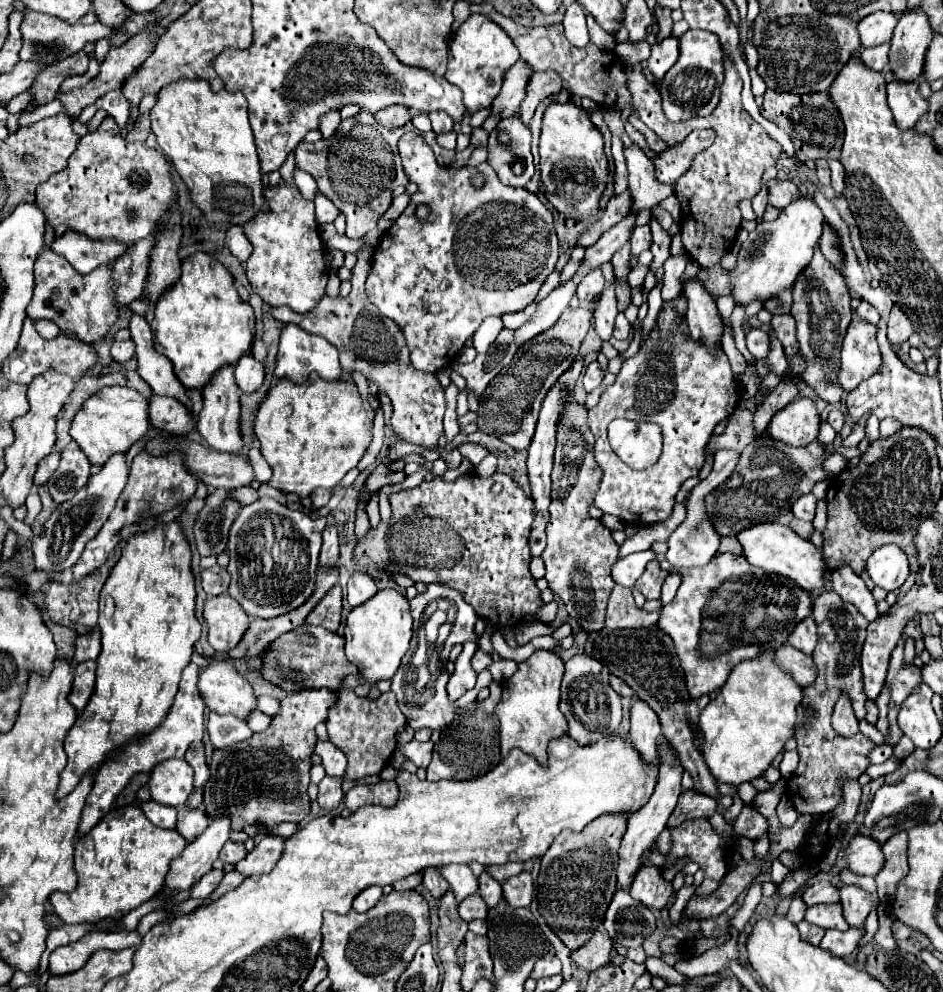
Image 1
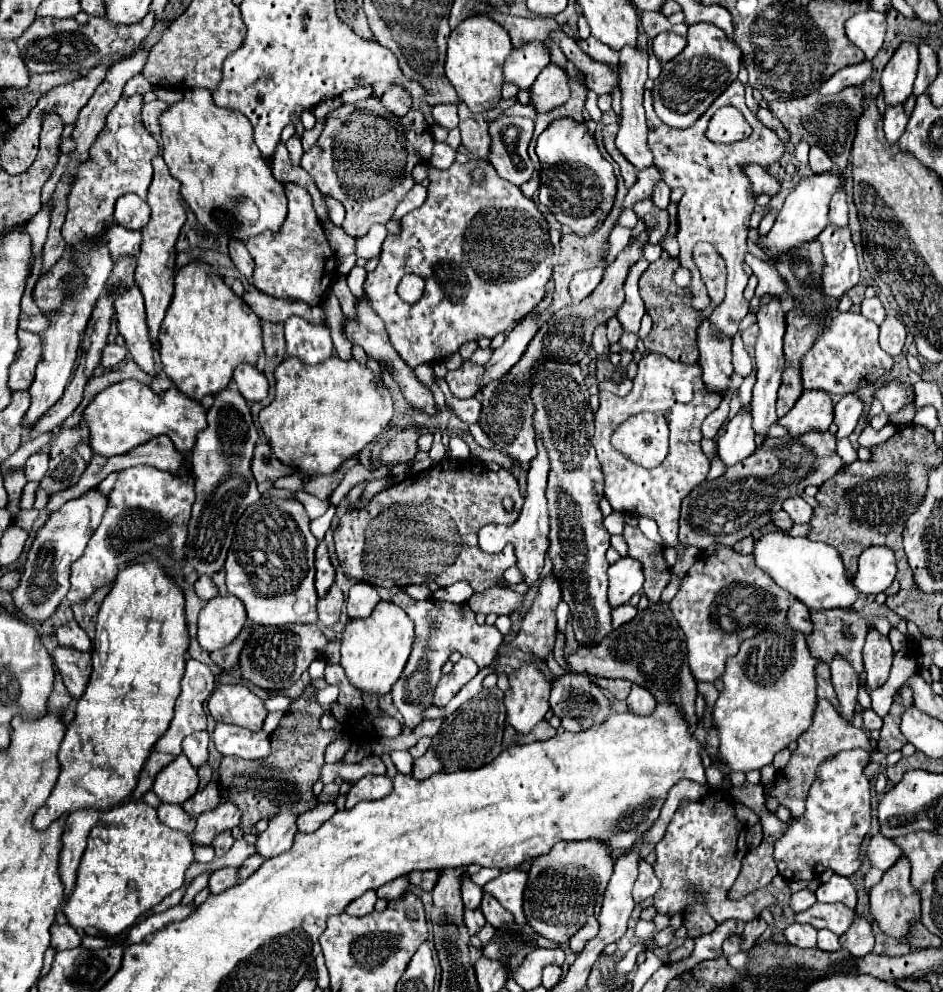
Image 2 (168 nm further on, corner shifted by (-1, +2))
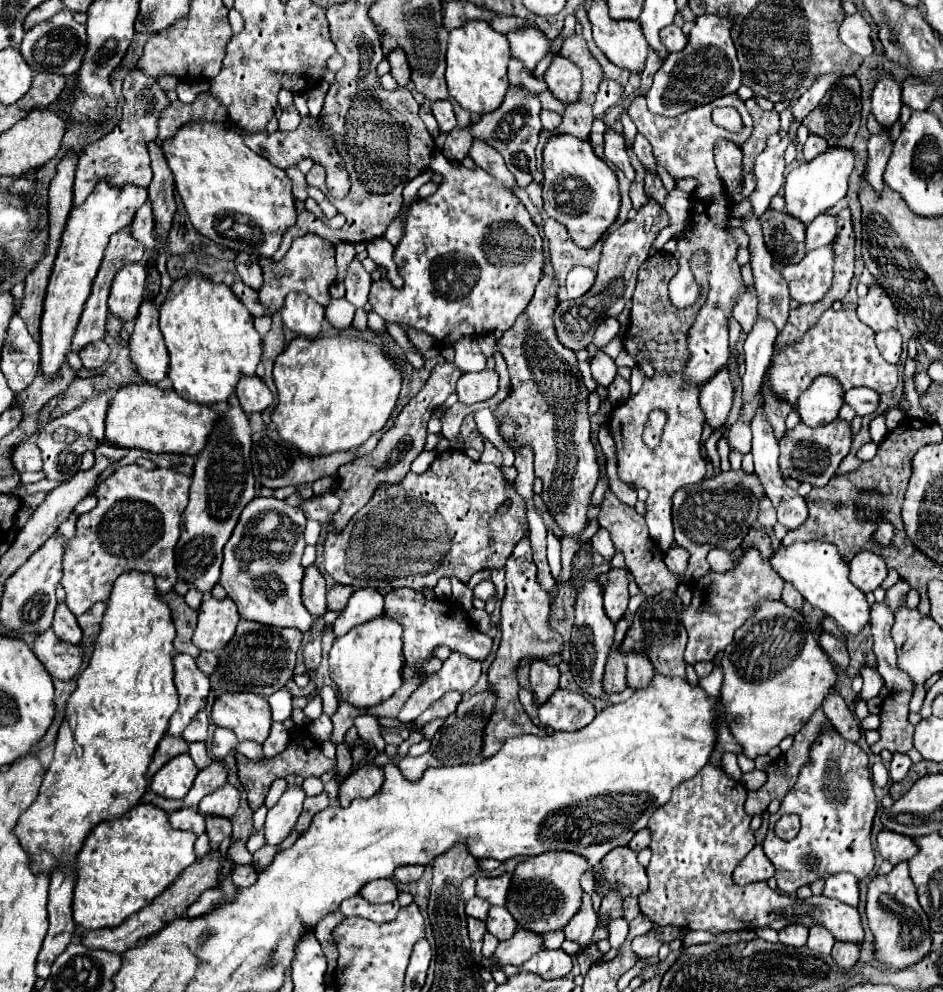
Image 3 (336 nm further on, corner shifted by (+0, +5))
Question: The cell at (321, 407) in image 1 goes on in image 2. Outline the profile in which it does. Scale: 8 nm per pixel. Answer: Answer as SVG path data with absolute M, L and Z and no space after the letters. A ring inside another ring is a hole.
M286 357L274 371L276 375L276 397L260 411L260 427L270 439L272 453L284 463L298 467L304 475L330 475L346 459L358 455L392 419L392 395L386 383L376 377L370 369L358 365L354 359L342 361L340 357L330 357L318 365L302 363L296 357Z

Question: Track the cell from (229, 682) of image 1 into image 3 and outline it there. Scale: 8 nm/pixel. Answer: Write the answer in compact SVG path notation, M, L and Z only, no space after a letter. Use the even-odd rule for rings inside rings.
M227 692L215 698L211 720L215 726L231 728L239 740L265 742L271 728L271 708L265 698L251 692Z

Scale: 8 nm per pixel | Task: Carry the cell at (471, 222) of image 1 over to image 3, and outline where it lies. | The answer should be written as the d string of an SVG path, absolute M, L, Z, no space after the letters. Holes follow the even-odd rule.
M435 152L433 154L433 164L429 166L435 174L441 174L441 184L437 188L437 192L429 198L423 198L423 200L415 200L411 206L409 206L409 212L407 212L407 226L405 226L405 234L401 238L401 242L397 244L395 252L393 252L393 262L397 264L397 270L399 270L399 276L405 280L405 286L401 290L393 288L393 284L389 282L389 278L383 278L383 280L377 280L371 284L371 294L369 294L369 304L373 308L373 312L377 312L385 322L393 322L393 324L399 324L399 326L409 326L409 328L415 328L419 332L425 332L429 336L435 338L435 342L439 344L449 344L453 346L457 340L461 340L461 336L485 336L485 334L491 334L495 330L509 330L513 326L513 320L517 320L517 316L529 306L529 300L533 298L533 288L537 286L537 280L541 280L541 274L543 274L543 236L539 234L537 226L533 224L527 208L523 206L523 202L513 194L509 192L501 180L489 176L489 172L481 170L481 168L465 168L461 162L451 162L449 158L445 158L441 152Z

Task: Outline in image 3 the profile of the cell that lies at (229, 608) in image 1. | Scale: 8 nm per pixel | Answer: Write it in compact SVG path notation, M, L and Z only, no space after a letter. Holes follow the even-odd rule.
M205 596L199 608L199 622L193 634L193 644L201 650L217 652L233 638L237 622L239 612L233 600Z

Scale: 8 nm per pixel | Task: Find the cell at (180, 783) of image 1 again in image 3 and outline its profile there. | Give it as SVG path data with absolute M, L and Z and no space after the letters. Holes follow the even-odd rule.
M185 752L175 756L151 778L151 790L163 798L181 800L189 790L197 776L197 766L193 764L191 756Z

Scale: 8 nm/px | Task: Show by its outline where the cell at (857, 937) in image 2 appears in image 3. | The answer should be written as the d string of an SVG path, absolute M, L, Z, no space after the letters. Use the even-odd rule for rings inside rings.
M835 942L831 956L837 960L837 964L843 970L849 970L859 960L861 944L849 944L849 942Z

